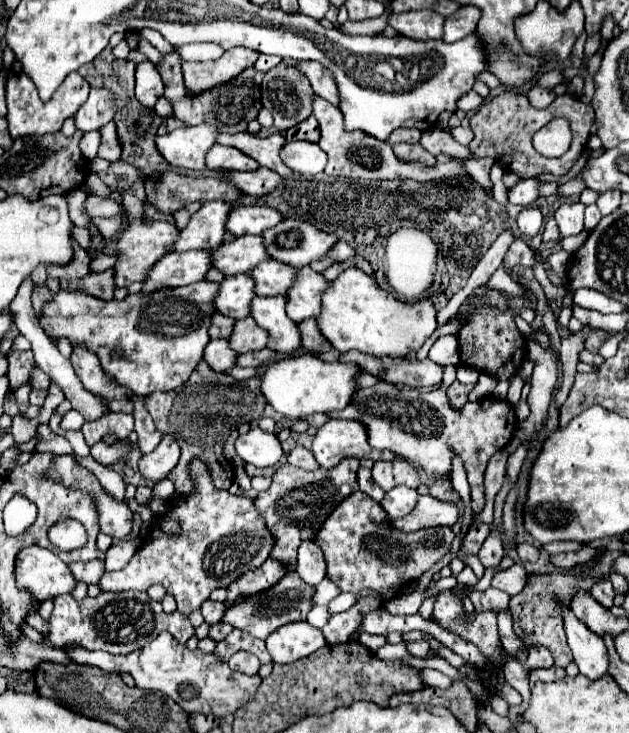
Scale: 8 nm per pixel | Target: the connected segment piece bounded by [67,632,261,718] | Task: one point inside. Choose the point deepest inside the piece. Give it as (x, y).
(198, 682)

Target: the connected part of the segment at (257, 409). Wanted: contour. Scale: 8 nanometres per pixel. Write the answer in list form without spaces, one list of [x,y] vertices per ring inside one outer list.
[[[201,362],[199,368],[191,374],[185,386],[165,392],[165,394],[151,394],[145,398],[145,410],[151,414],[157,430],[161,434],[173,434],[181,446],[181,460],[175,470],[167,476],[173,484],[177,494],[187,494],[191,490],[187,464],[189,458],[199,456],[213,468],[213,482],[217,488],[227,490],[233,482],[233,468],[229,466],[227,458],[223,456],[223,446],[233,430],[241,422],[253,422],[263,416],[267,400],[261,392],[261,376],[247,378],[237,382],[229,374],[219,374],[209,368],[209,364]]]

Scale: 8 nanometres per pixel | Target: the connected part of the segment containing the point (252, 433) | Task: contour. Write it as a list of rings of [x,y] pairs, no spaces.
[[[251,426],[247,434],[237,438],[235,450],[247,464],[255,464],[259,468],[275,466],[283,456],[279,438],[275,434],[263,432],[257,426]]]

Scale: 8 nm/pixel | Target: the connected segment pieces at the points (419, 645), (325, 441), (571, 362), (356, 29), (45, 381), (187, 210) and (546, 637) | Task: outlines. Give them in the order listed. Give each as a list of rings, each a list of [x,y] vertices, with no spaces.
[[[420,640],[418,642],[411,642],[407,644],[407,650],[413,654],[413,656],[419,656],[419,658],[427,659],[432,657],[431,648],[426,640]]]
[[[329,420],[319,428],[311,446],[313,456],[323,468],[335,468],[341,460],[353,458],[373,458],[373,460],[393,460],[395,454],[389,450],[375,450],[369,444],[369,432],[365,424],[357,420]]]
[[[583,326],[579,332],[573,332],[571,336],[561,340],[561,364],[563,364],[563,384],[555,394],[555,404],[557,408],[561,406],[561,402],[567,400],[569,390],[575,382],[575,374],[577,374],[577,362],[579,362],[579,352],[585,348],[585,340],[587,336],[593,332],[595,328],[591,326]]]
[[[387,8],[381,16],[377,16],[377,18],[373,18],[373,20],[371,20],[371,18],[369,18],[369,20],[361,20],[361,22],[351,22],[351,20],[347,20],[345,24],[341,24],[341,32],[345,32],[345,34],[377,36],[377,34],[381,34],[381,32],[387,28],[391,14],[393,14],[391,8]]]
[[[35,367],[31,372],[31,382],[29,382],[33,389],[45,390],[49,388],[51,380],[45,372],[41,371],[39,367]]]
[[[195,202],[195,204],[189,204],[189,206],[181,208],[179,212],[175,212],[175,224],[177,224],[177,226],[187,226],[189,218],[197,212],[197,208],[199,208],[199,206],[201,206],[201,204],[199,204],[199,202]]]
[[[559,572],[549,574],[549,576],[531,574],[527,584],[525,584],[525,588],[517,596],[513,596],[511,602],[509,602],[509,608],[511,608],[511,614],[513,614],[513,630],[515,630],[515,634],[525,642],[527,648],[531,648],[535,644],[547,646],[553,652],[555,666],[565,668],[573,658],[571,658],[571,650],[569,650],[567,640],[565,640],[559,610],[557,610],[557,606],[555,606],[551,596],[571,596],[579,588],[589,590],[591,584],[593,584],[591,576],[575,576],[575,574],[559,574]]]

